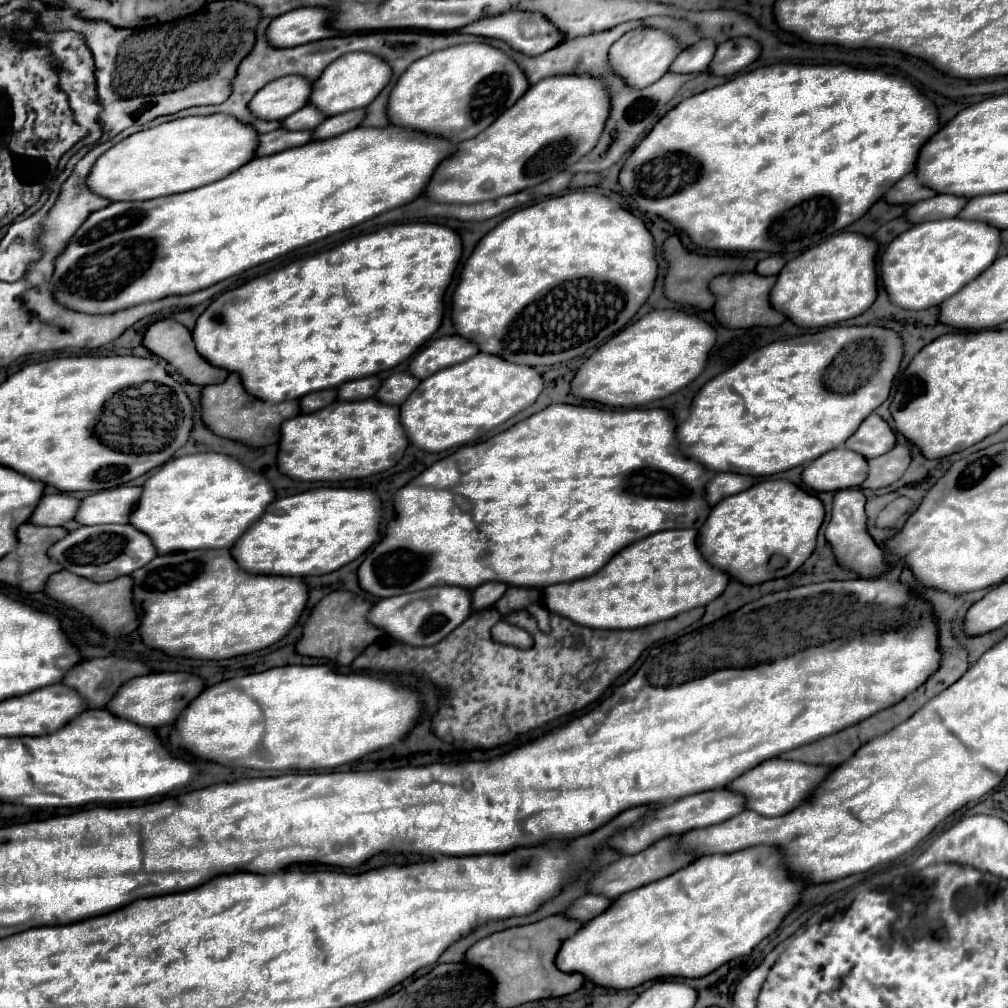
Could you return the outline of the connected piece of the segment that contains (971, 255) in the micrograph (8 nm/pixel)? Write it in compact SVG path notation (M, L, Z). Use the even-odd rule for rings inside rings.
M958 217L926 221L912 225L884 249L878 273L888 299L896 307L920 311L940 305L948 297L956 295L964 285L974 281L994 263L998 249L1000 229L988 223L964 221Z

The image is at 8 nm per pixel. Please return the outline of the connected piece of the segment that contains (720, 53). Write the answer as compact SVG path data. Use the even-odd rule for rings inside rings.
M738 37L718 45L712 63L708 65L708 73L716 77L730 77L746 69L760 55L760 45L754 39Z

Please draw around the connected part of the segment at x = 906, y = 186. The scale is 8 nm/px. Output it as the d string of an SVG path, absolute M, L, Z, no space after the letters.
M908 173L906 177L902 177L902 181L898 181L898 185L890 187L890 193L886 193L884 201L890 205L904 205L904 203L916 203L920 199L934 197L934 195L936 193L932 189L926 189L920 185L914 173Z

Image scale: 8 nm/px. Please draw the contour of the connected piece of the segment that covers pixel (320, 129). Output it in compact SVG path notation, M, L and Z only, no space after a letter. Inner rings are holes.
M354 109L354 111L342 113L342 115L328 117L326 121L322 121L322 125L318 125L314 129L314 141L322 141L326 137L346 133L346 131L358 127L362 123L362 119L364 119L364 109Z

